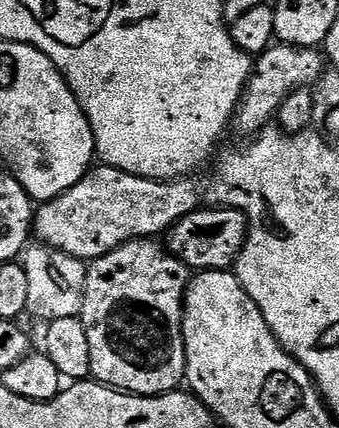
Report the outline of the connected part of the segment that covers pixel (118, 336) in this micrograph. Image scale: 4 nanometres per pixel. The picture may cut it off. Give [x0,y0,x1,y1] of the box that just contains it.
[82,238,191,396]

